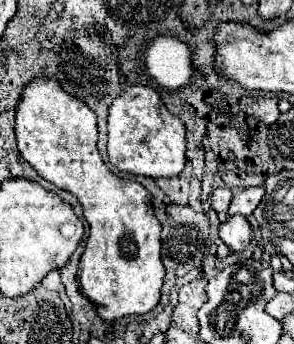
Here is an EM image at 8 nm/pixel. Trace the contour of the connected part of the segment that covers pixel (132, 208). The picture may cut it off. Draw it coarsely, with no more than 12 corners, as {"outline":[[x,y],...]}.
{"outline":[[53,76],[25,86],[17,148],[83,206],[79,286],[99,318],[159,304],[149,192],[113,174],[97,116]]}

